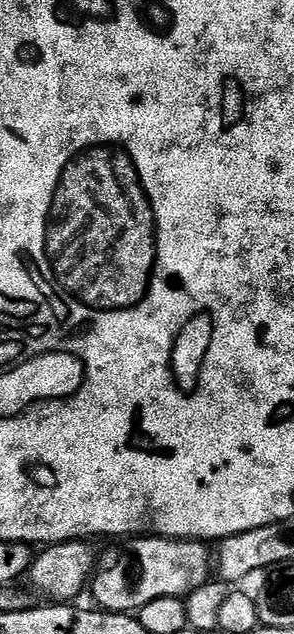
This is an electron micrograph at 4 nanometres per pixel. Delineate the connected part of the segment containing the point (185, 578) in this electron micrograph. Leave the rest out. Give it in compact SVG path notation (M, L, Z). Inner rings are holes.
M145 534L126 544L129 545L118 556L109 556L106 560L104 557L92 577L92 603L98 609L137 614L155 598L184 598L211 578L211 552L202 541L166 540L164 536Z

